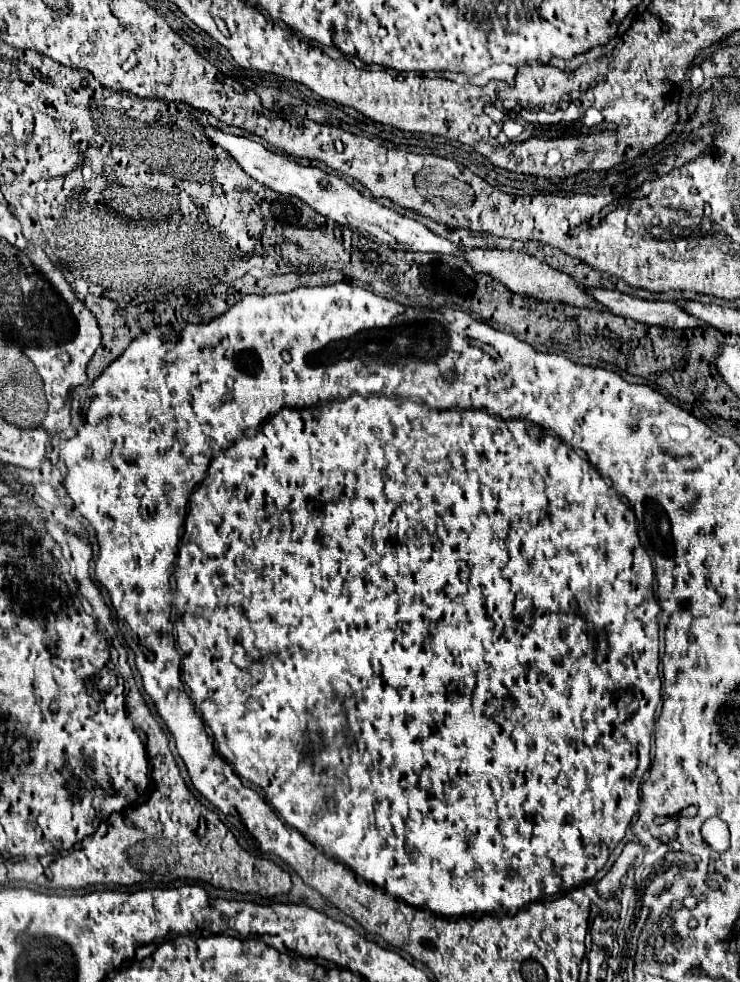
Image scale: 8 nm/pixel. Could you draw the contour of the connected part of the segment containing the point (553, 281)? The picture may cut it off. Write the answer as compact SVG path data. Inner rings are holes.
M473 247L473 249L465 249L465 251L463 251L463 259L465 259L477 273L487 273L487 275L499 279L499 281L501 281L507 289L511 289L513 293L521 293L521 295L527 295L527 297L535 297L535 299L539 299L539 301L563 301L563 303L577 305L577 307L597 307L597 309L601 309L601 311L607 311L607 309L603 309L601 305L597 305L595 301L591 301L591 297L587 297L587 293L583 293L583 291L579 289L579 285L575 283L573 277L569 277L567 273L561 273L561 271L549 267L547 263L535 259L533 255L529 255L529 253L525 253L525 251L511 251L511 249L477 249L477 247Z

